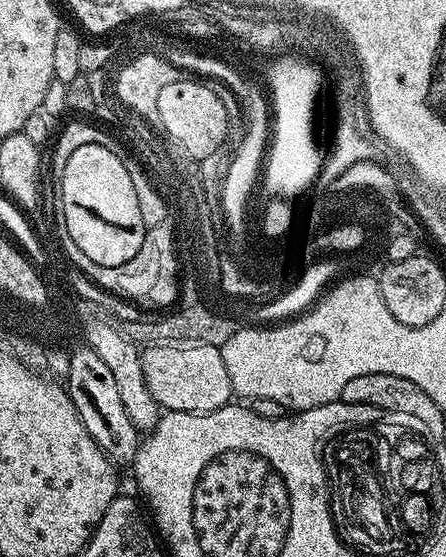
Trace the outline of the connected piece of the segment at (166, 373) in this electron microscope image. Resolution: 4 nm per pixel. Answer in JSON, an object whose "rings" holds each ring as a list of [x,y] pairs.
{"rings":[[[163,342],[154,346],[156,348],[142,349],[143,373],[145,382],[160,409],[169,412],[212,412],[232,403],[231,379],[229,370],[225,370],[220,349],[209,344],[178,352],[168,350]]]}

